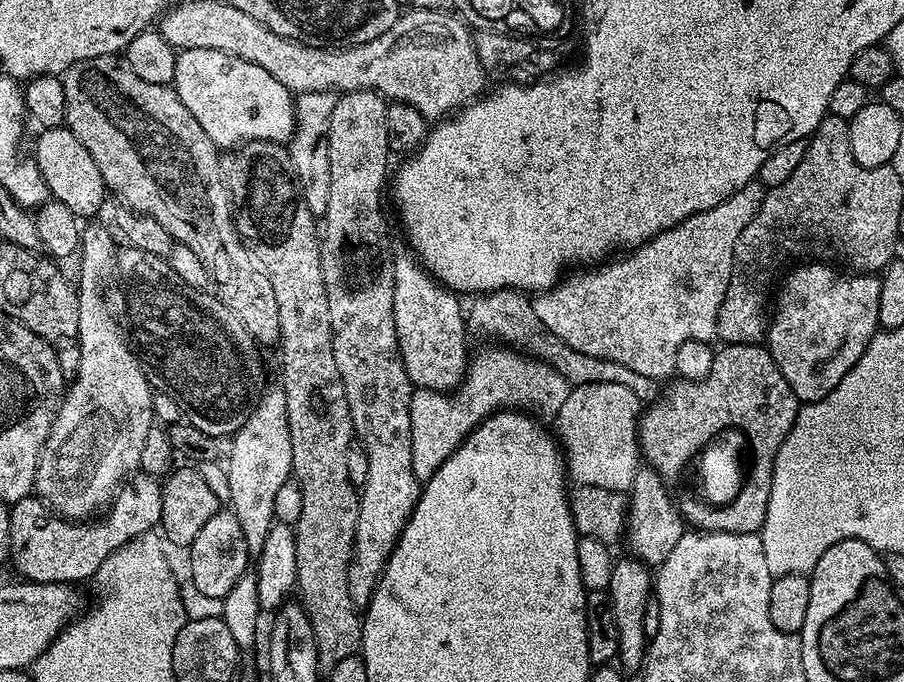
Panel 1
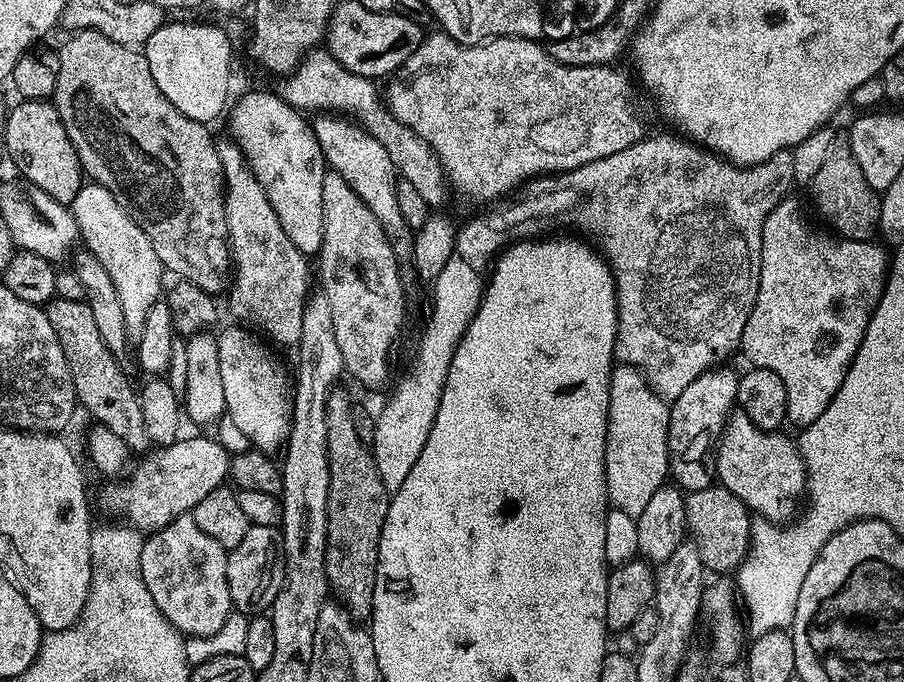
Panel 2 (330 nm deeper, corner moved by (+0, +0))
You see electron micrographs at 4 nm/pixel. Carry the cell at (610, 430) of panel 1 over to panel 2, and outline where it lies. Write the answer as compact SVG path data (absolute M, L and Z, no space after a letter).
M621 363L613 367L610 378L608 433L606 434L606 486L609 505L622 510L622 514L640 516L644 507L650 503L654 490L658 490L669 479L668 409L669 405L649 386L639 368Z

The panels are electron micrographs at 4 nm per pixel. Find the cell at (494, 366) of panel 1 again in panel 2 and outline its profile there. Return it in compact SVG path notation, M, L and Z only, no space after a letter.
M454 254L438 278L430 284L430 290L432 313L420 338L416 365L409 370L408 380L401 382L396 393L385 402L384 409L380 413L377 411L374 416L376 429L370 447L382 486L386 486L389 494L399 490L396 484L401 487L400 480L406 482L406 474L410 474L414 462L418 462L418 454L422 454L422 446L426 446L426 438L430 438L430 426L434 426L434 418L438 414L454 350L478 310L484 284L481 273L465 262L463 256Z

